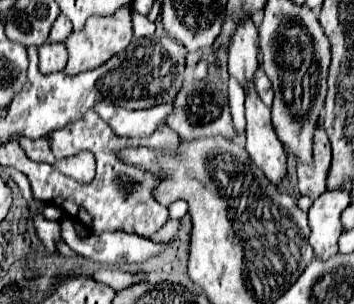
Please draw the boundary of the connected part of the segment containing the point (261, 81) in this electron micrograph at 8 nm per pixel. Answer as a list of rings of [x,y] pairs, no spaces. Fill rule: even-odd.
[[[261,64],[256,70],[255,73],[255,85],[256,90],[261,98],[262,102],[268,106],[272,106],[272,87],[270,87],[270,80],[266,76],[266,73],[264,72],[264,69],[262,68]]]

